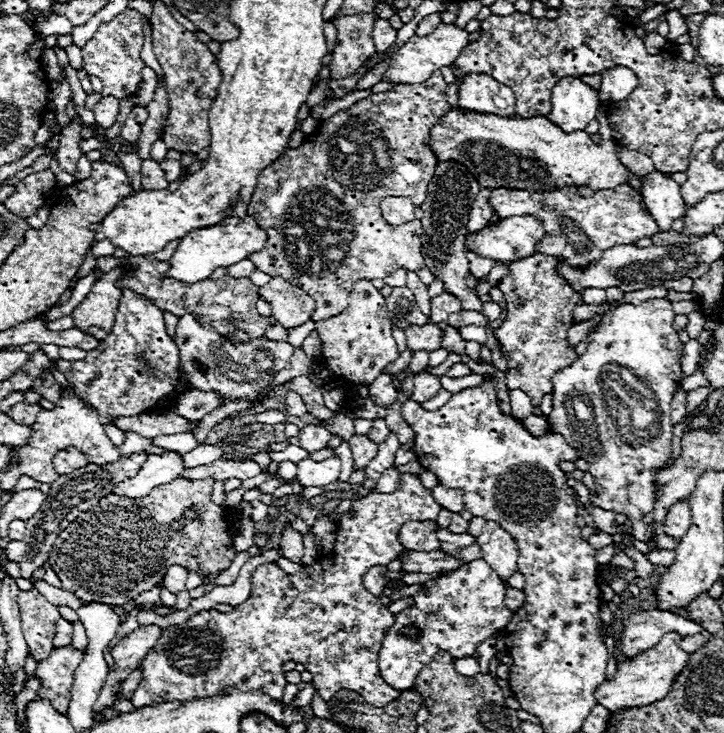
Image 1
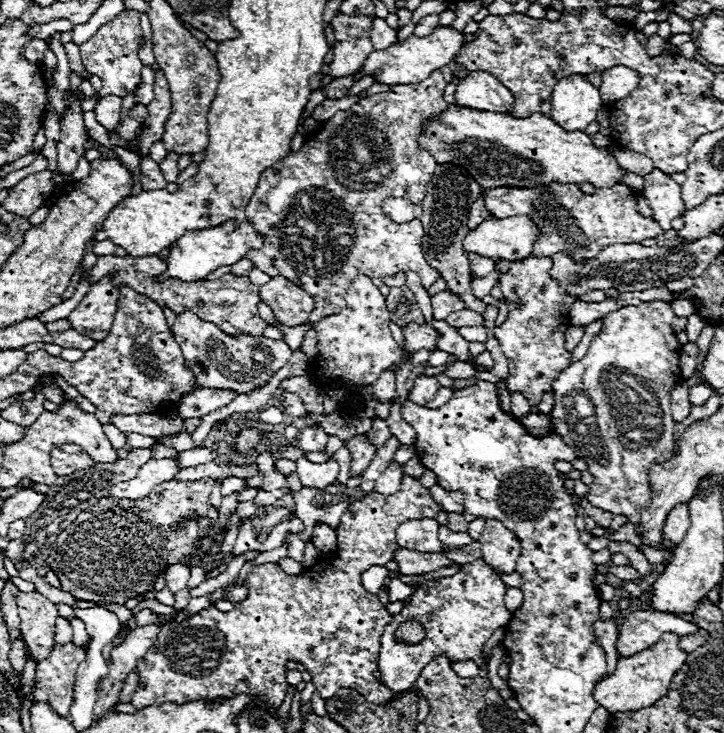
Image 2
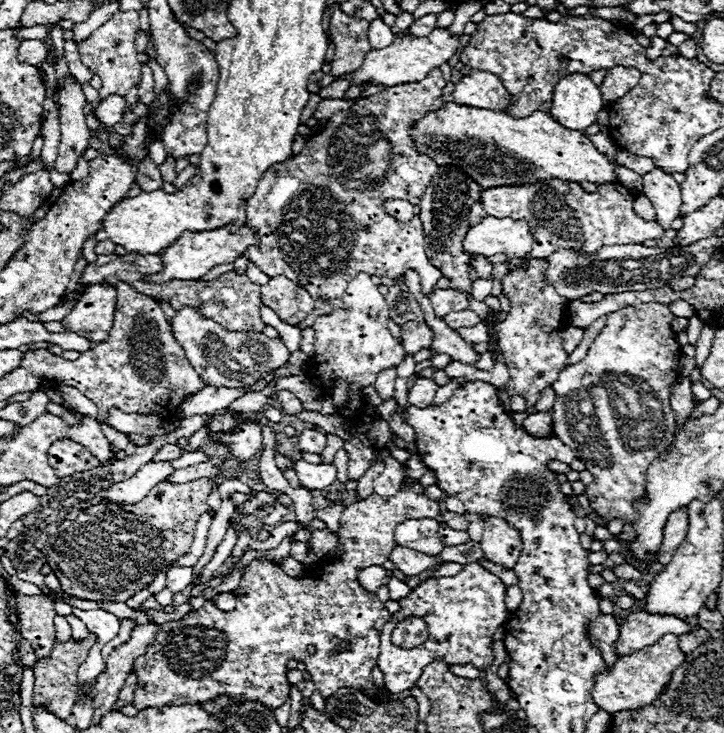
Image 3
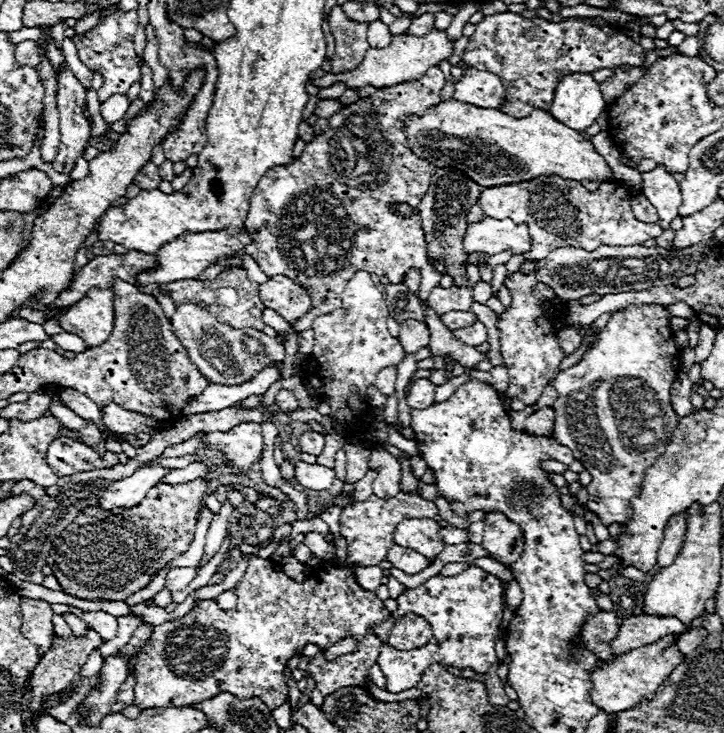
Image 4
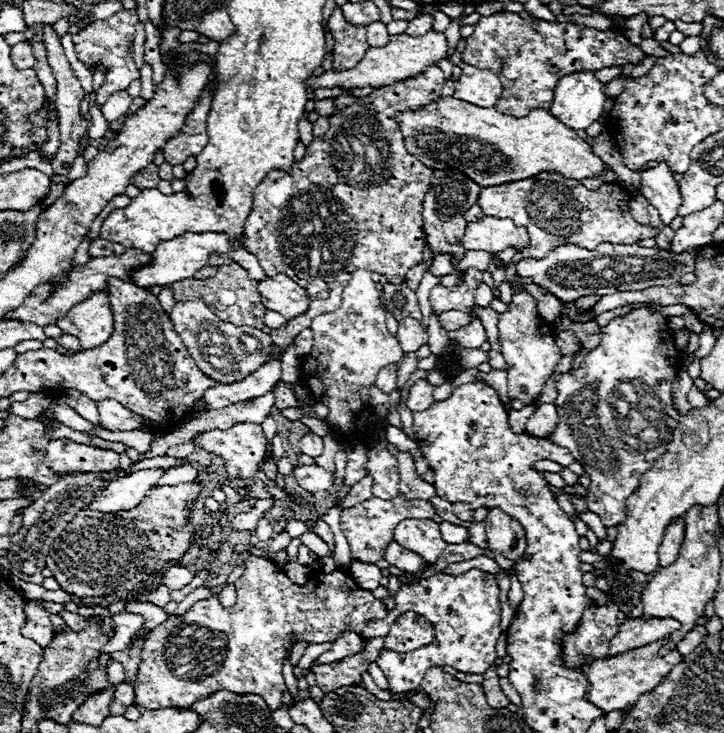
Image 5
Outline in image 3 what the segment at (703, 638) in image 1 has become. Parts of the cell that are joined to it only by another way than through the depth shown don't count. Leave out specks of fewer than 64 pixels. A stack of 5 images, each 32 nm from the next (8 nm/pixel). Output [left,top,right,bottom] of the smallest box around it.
[678,628,708,654]

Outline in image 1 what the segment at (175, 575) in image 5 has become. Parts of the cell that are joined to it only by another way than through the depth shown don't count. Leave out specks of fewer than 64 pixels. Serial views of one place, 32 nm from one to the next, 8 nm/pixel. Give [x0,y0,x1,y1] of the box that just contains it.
[164,566,188,592]

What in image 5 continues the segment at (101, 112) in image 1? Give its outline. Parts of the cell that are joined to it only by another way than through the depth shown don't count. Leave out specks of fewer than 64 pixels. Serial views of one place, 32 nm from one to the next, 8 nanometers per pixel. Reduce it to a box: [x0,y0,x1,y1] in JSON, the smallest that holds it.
[102,90,132,122]

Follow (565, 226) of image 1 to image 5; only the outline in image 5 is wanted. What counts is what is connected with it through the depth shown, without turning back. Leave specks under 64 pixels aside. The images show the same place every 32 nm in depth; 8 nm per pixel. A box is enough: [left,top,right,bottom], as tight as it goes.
[478,172,656,258]

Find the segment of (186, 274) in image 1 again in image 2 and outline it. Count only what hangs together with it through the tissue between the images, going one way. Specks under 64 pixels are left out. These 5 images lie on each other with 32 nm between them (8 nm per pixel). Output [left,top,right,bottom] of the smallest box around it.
[156,220,262,282]

